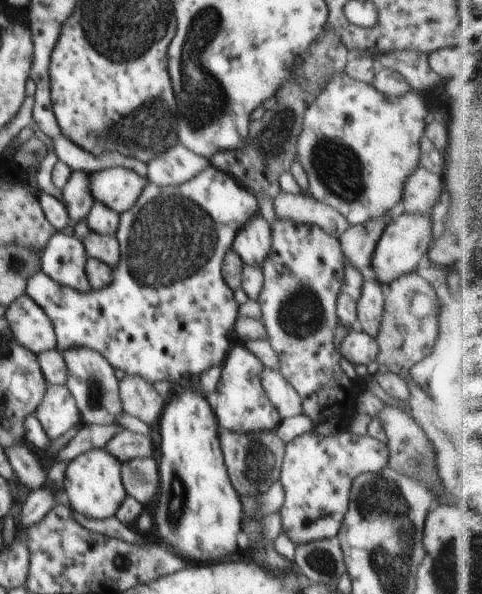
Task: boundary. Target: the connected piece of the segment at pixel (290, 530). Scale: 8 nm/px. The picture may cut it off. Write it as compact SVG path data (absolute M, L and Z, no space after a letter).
M340 430L326 436L315 432L297 436L292 442L286 443L286 454L282 461L279 481L284 488L285 499L279 510L281 532L284 532L296 545L337 537L350 504L350 489L354 479L364 473L378 474L388 466L387 444L370 435L358 436L349 430Z

